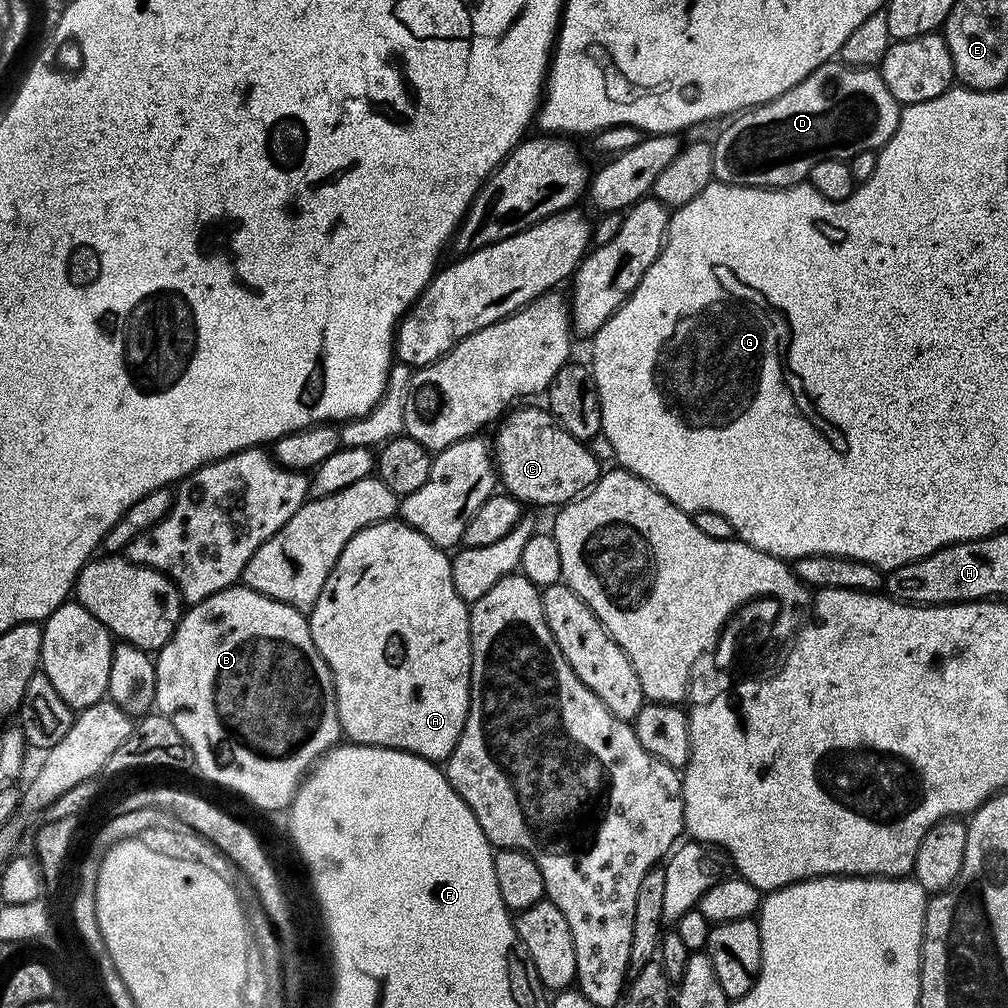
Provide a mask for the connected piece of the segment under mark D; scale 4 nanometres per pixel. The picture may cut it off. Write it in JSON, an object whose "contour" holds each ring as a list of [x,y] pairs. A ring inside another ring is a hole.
{"contour":[[[843,62],[823,64],[815,68],[805,80],[798,82],[798,86],[786,90],[786,94],[774,98],[768,104],[757,104],[755,108],[750,108],[739,113],[735,119],[728,122],[733,122],[733,124],[726,125],[724,133],[717,140],[714,140],[712,144],[712,149],[714,150],[714,177],[721,184],[740,184],[743,188],[791,188],[794,184],[807,181],[810,170],[818,162],[822,162],[823,160],[851,161],[852,157],[863,152],[879,150],[894,134],[894,130],[900,121],[901,107],[894,98],[894,94],[890,94],[890,90],[886,90],[886,82],[876,68],[849,68]]]}

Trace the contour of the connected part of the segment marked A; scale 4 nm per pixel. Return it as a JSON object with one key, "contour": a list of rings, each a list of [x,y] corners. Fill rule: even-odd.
{"contour":[[[379,520],[377,524],[358,530],[358,534],[354,534],[354,538],[346,542],[342,554],[338,554],[338,562],[334,562],[334,570],[330,570],[330,578],[326,578],[326,586],[322,586],[322,594],[318,594],[318,598],[312,603],[307,618],[310,638],[314,638],[314,646],[318,654],[322,654],[332,675],[340,731],[351,743],[369,744],[371,748],[397,748],[400,752],[409,752],[411,756],[420,756],[423,760],[447,761],[464,729],[472,697],[472,635],[469,611],[469,601],[463,600],[454,588],[452,556],[445,549],[434,546],[430,538],[426,538],[403,520]]]}

